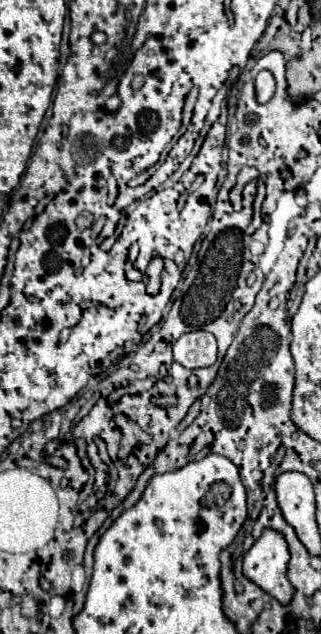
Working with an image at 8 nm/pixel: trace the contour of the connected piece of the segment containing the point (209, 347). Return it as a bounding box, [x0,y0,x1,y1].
[172,330,216,368]

